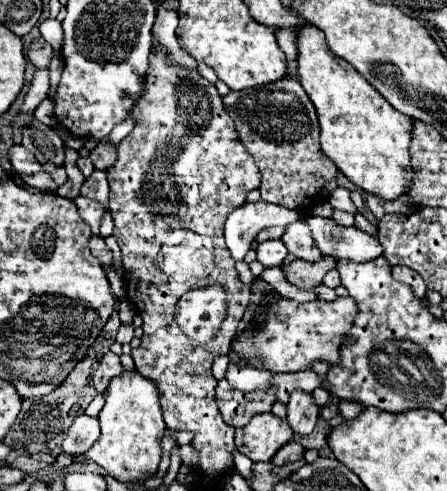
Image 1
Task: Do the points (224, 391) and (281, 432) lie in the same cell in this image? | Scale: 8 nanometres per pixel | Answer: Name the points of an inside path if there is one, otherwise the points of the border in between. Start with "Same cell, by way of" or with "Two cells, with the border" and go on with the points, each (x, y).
Two cells, with the border (236, 429), (244, 428), (249, 423), (249, 420), (251, 420), (251, 418), (253, 418), (253, 416), (256, 416), (257, 414), (271, 412)

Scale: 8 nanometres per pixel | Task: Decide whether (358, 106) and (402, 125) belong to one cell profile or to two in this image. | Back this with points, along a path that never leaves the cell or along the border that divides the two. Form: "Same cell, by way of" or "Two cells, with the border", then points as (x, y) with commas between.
Same cell, by way of (399, 127)

